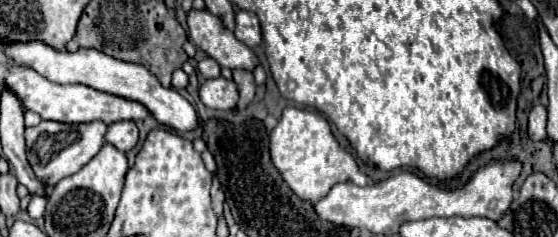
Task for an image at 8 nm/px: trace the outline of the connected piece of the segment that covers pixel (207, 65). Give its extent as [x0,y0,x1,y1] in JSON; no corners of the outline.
[198,58,220,78]

